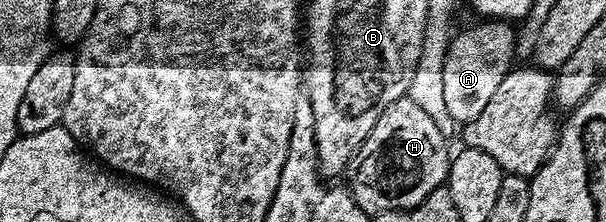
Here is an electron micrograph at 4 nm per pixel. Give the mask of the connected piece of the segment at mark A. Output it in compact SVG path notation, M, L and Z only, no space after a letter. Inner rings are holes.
M493 18L483 19L482 24L474 24L451 39L443 68L444 101L448 113L455 125L461 126L476 118L492 94L496 94L496 86L504 82L506 73L512 67L510 59L514 56L514 32L505 20Z

